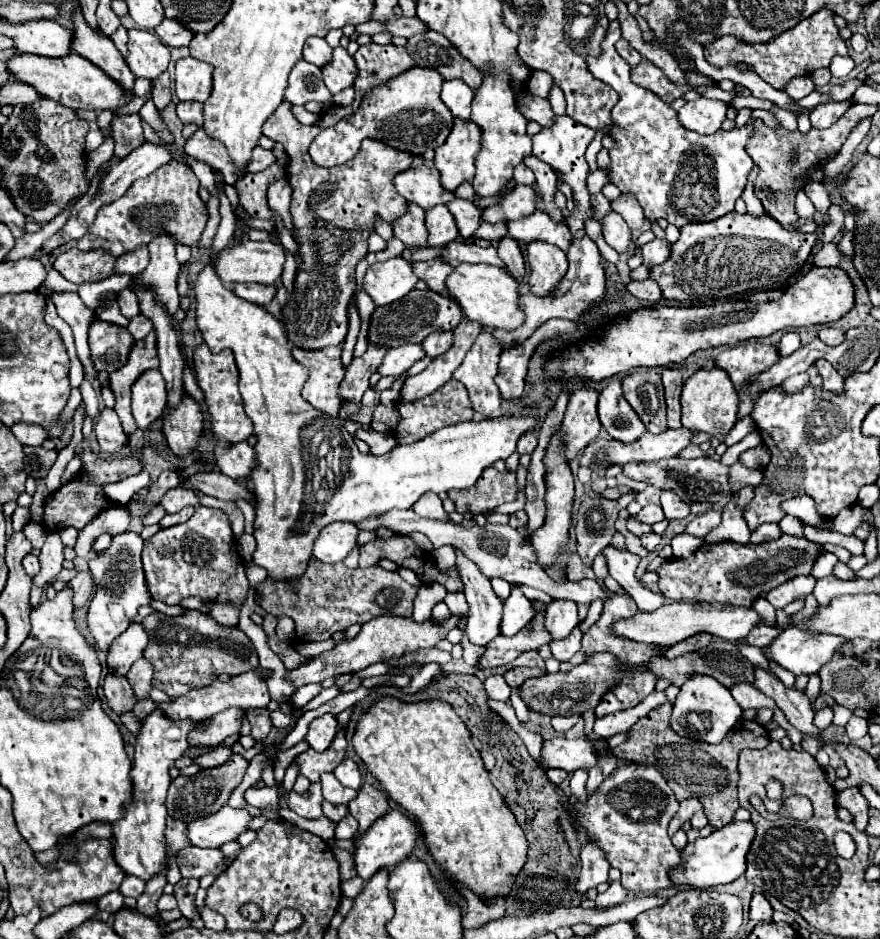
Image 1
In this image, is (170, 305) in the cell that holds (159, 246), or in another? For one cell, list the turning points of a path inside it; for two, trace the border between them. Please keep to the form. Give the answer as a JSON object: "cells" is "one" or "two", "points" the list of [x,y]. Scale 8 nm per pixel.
{"cells":"one","points":[[162,275]]}

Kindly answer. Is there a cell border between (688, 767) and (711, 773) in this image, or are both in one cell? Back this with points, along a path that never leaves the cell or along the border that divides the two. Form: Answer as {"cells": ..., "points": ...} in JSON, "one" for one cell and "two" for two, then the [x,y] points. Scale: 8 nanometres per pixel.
{"cells":"one","points":[[698,773]]}

